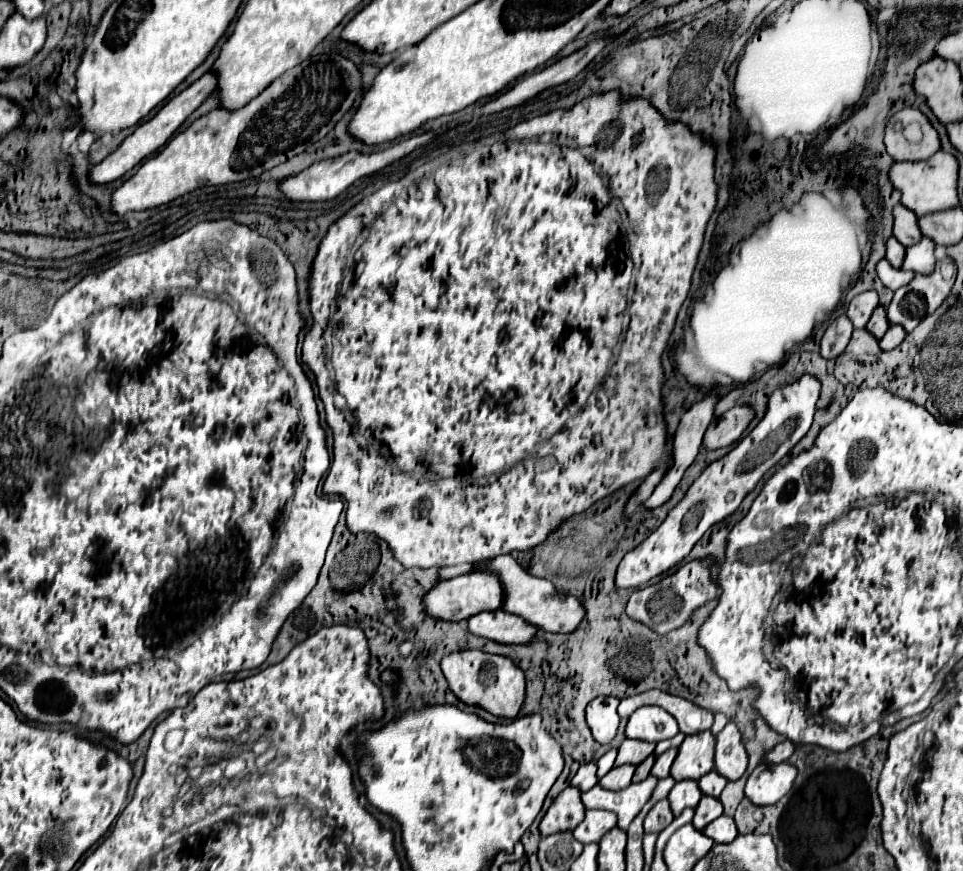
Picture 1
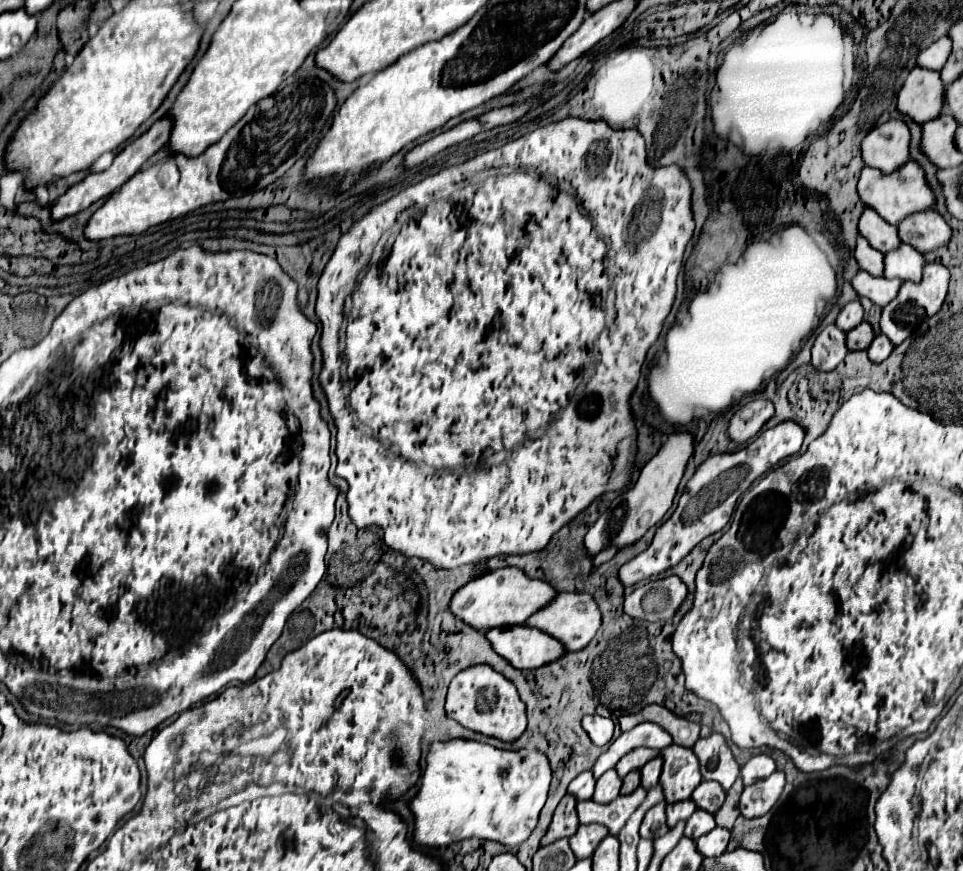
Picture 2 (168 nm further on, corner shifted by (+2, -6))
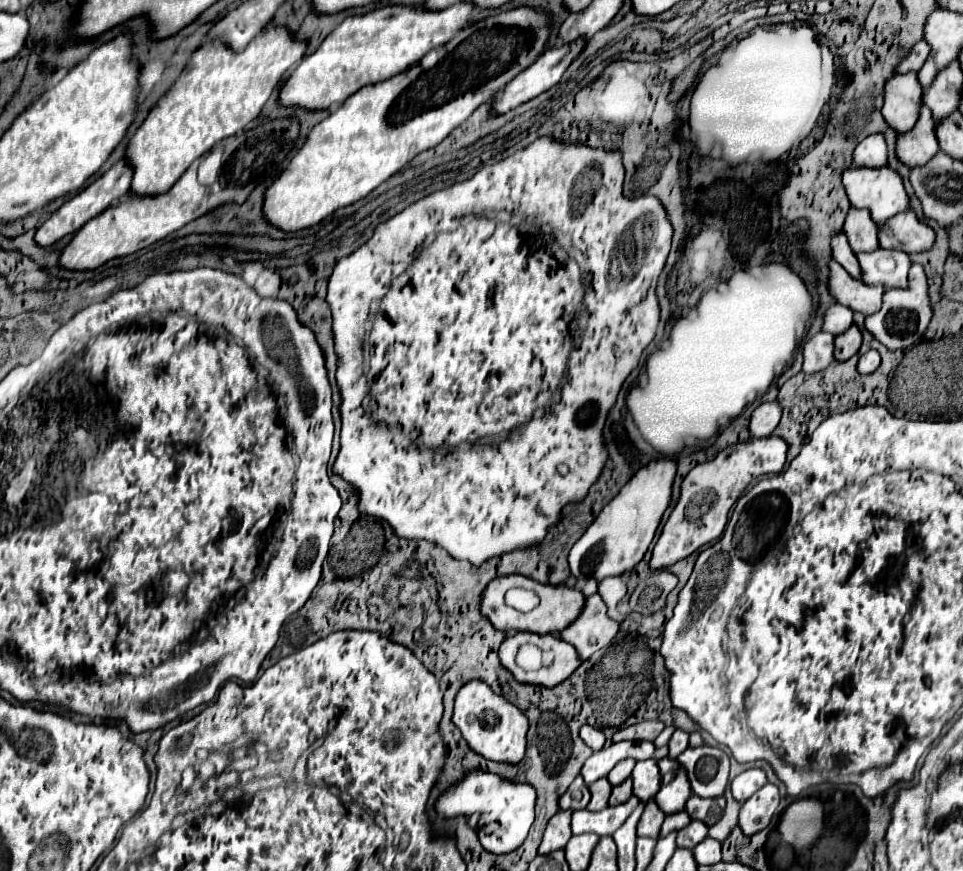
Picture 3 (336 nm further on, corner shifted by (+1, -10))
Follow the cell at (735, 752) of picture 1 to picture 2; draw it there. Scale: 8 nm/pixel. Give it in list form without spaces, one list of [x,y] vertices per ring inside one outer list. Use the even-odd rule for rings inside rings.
[[[713,733],[705,739],[699,739],[693,745],[693,753],[699,759],[701,775],[705,781],[717,781],[725,791],[731,789],[735,779],[739,777],[739,765],[727,747],[723,735]]]

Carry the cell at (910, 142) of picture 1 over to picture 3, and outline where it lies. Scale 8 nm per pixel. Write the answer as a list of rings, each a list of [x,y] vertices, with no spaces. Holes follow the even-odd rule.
[[[882,133],[868,135],[854,151],[856,167],[886,167],[888,165],[888,145]]]

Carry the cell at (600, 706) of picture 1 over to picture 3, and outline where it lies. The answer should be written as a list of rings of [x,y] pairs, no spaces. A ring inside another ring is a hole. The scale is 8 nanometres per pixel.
[[[584,725],[584,727],[580,729],[580,737],[582,737],[584,743],[586,743],[588,747],[592,747],[594,751],[602,749],[604,743],[606,743],[606,735],[604,735],[600,729],[592,727],[592,725]]]

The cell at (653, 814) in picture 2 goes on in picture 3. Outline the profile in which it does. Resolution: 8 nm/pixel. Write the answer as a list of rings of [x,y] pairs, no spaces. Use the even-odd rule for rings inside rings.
[[[650,799],[646,803],[646,811],[638,823],[638,835],[640,837],[652,837],[652,839],[658,839],[660,837],[660,827],[664,823],[664,813],[660,811],[660,807],[656,805],[654,799]]]

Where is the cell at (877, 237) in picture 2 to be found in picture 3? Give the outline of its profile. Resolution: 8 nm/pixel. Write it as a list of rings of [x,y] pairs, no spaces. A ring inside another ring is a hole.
[[[850,209],[846,223],[844,223],[844,233],[850,241],[850,247],[854,253],[864,253],[864,251],[876,251],[878,245],[878,225],[872,221],[870,211],[866,209]]]

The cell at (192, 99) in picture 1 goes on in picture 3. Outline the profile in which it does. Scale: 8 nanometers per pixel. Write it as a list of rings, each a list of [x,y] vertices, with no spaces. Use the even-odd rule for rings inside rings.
[[[120,159],[114,167],[110,167],[104,175],[100,175],[94,183],[90,183],[86,189],[82,189],[78,195],[74,195],[70,201],[66,201],[56,213],[50,215],[50,219],[46,219],[40,229],[36,231],[36,243],[46,247],[52,245],[56,241],[60,241],[64,235],[78,231],[86,221],[90,221],[92,217],[96,217],[98,213],[102,213],[106,207],[110,207],[114,201],[118,201],[120,197],[130,193],[130,185],[132,185],[132,177],[134,177],[134,169],[128,161]]]

